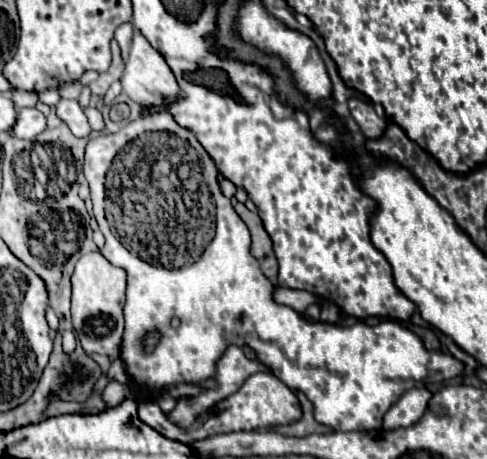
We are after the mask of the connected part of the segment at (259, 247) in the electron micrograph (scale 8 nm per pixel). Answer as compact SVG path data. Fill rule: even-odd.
M237 203L235 211L239 213L239 217L245 221L245 225L251 231L251 253L253 253L253 257L261 261L265 255L273 253L273 241L267 235L265 227L263 227L263 223L259 219L259 215L253 213L253 211L249 211L243 203Z

